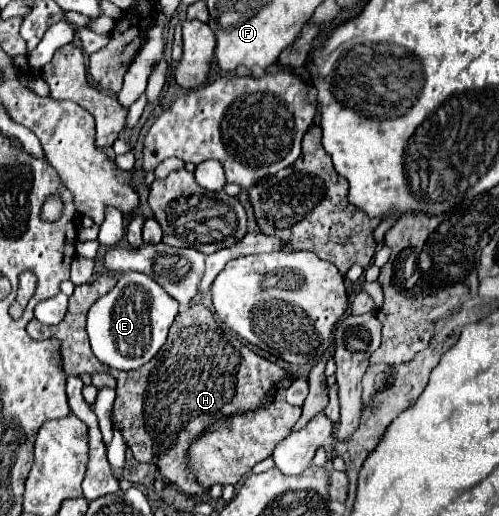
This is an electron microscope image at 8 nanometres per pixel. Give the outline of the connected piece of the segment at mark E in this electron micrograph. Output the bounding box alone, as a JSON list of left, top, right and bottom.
[87,272,179,370]

